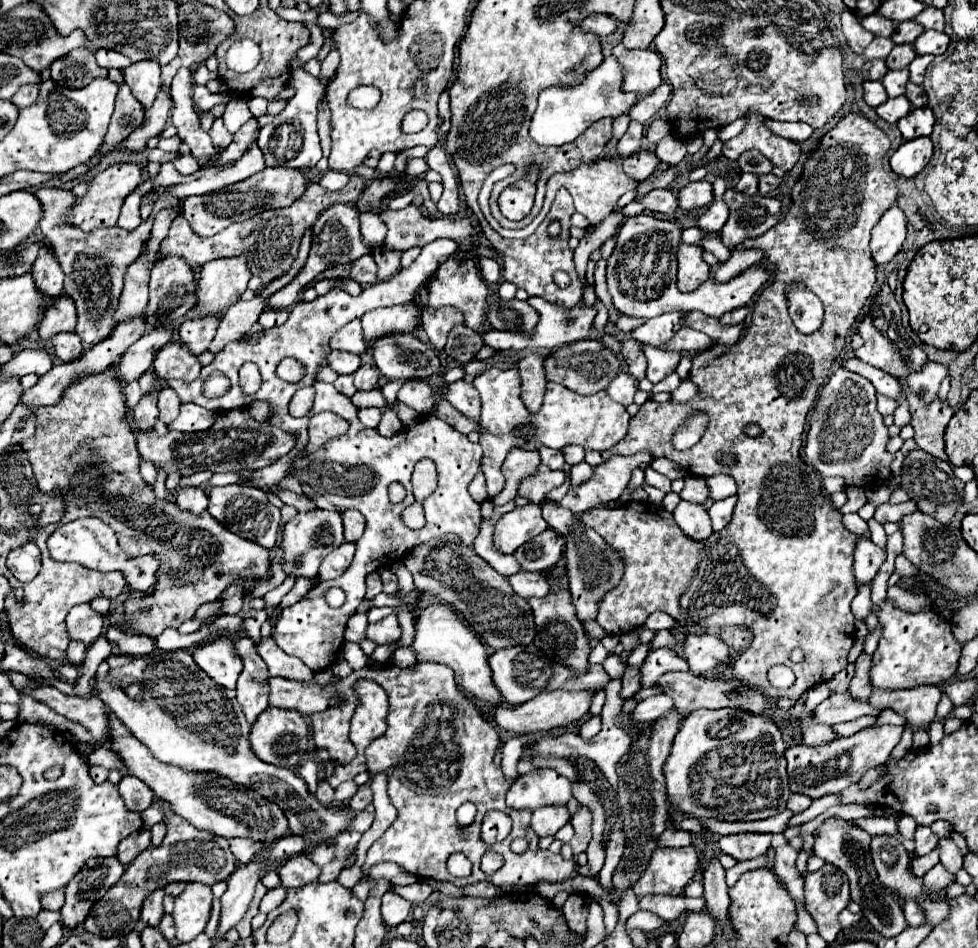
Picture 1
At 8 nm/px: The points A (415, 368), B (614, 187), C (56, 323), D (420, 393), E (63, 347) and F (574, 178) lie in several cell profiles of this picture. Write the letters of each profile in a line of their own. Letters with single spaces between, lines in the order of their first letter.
A
B F
C
D
E

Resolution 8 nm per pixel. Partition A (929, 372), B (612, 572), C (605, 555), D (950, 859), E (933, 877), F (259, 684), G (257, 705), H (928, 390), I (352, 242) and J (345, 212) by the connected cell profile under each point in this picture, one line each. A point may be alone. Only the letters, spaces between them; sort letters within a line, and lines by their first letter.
A H
B C
D
E
F G
I J

